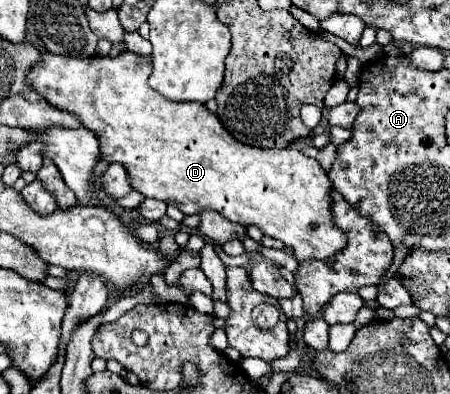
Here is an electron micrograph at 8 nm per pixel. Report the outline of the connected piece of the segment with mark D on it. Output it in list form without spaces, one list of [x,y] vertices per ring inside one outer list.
[[[121,51],[117,57],[61,57],[41,53],[41,61],[33,65],[27,81],[29,87],[45,97],[53,107],[77,115],[79,123],[93,131],[99,139],[101,159],[121,163],[129,171],[129,181],[135,191],[163,203],[177,205],[185,215],[195,215],[201,209],[213,209],[225,219],[241,225],[257,225],[265,235],[293,247],[295,259],[325,259],[329,261],[345,247],[347,237],[331,223],[331,183],[321,165],[295,149],[257,149],[233,139],[219,123],[215,113],[209,113],[203,103],[175,103],[149,87],[153,63],[131,51]]]

